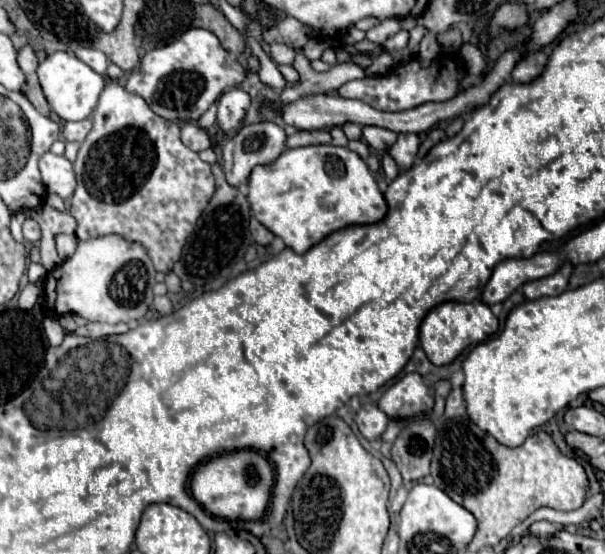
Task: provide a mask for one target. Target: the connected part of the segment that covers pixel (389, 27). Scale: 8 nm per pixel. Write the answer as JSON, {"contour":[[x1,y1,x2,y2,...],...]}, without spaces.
{"contour":[[383,19,377,27,373,27,373,29,367,31,367,39,373,41,373,43,377,43,377,45,383,45,399,29,401,29,401,23,397,19]]}

